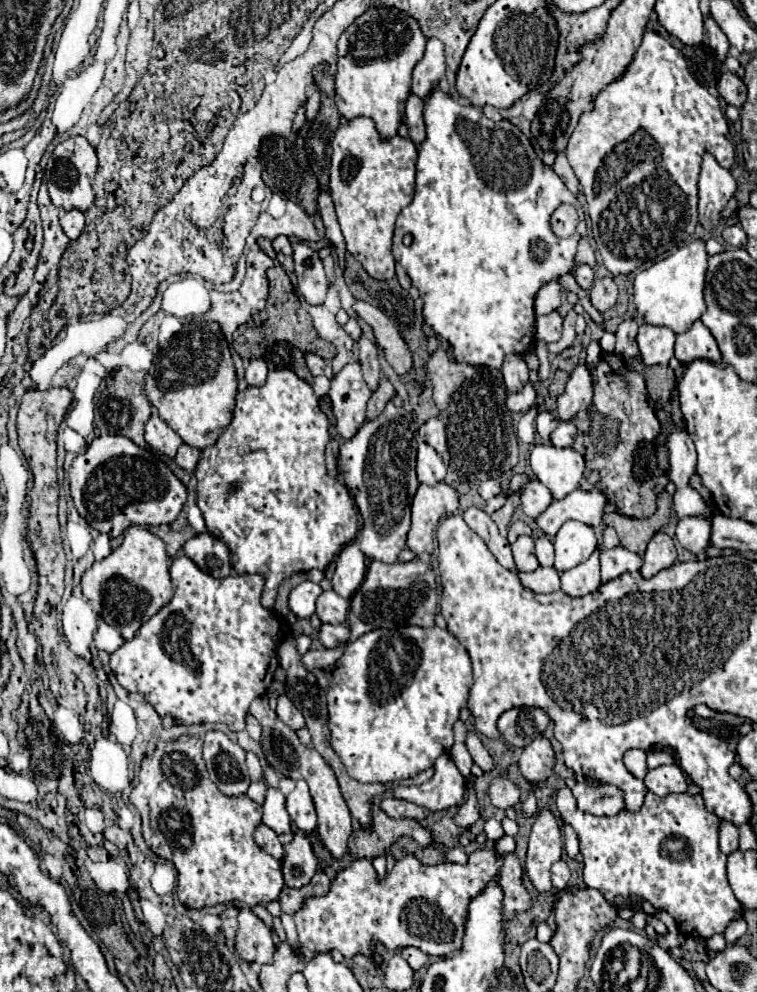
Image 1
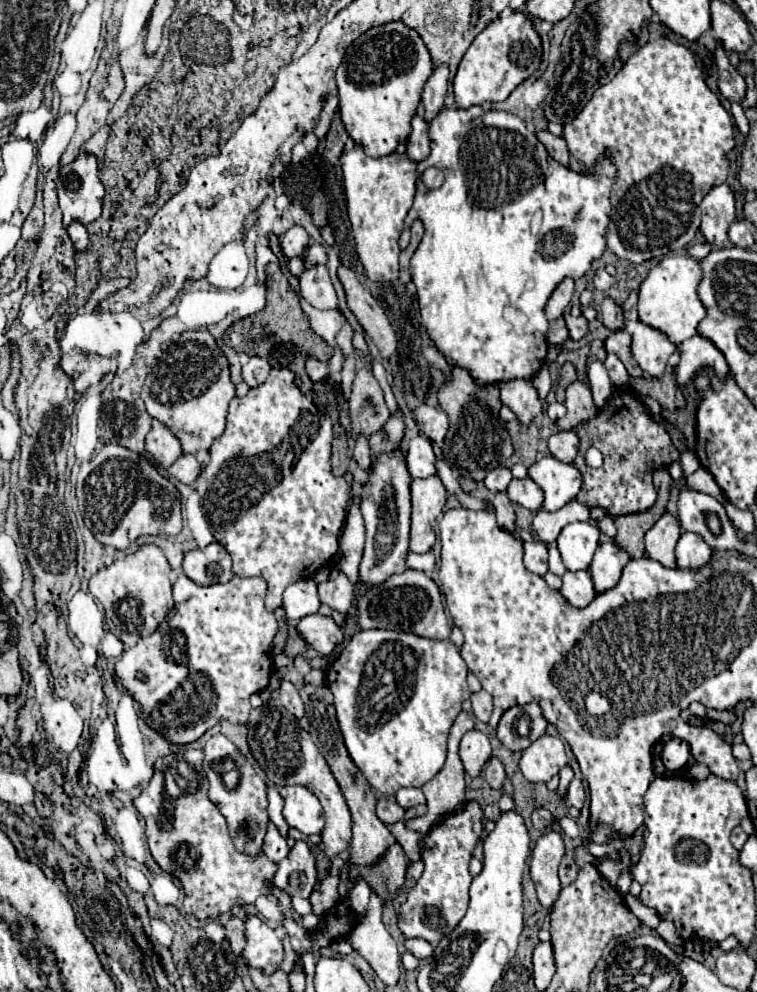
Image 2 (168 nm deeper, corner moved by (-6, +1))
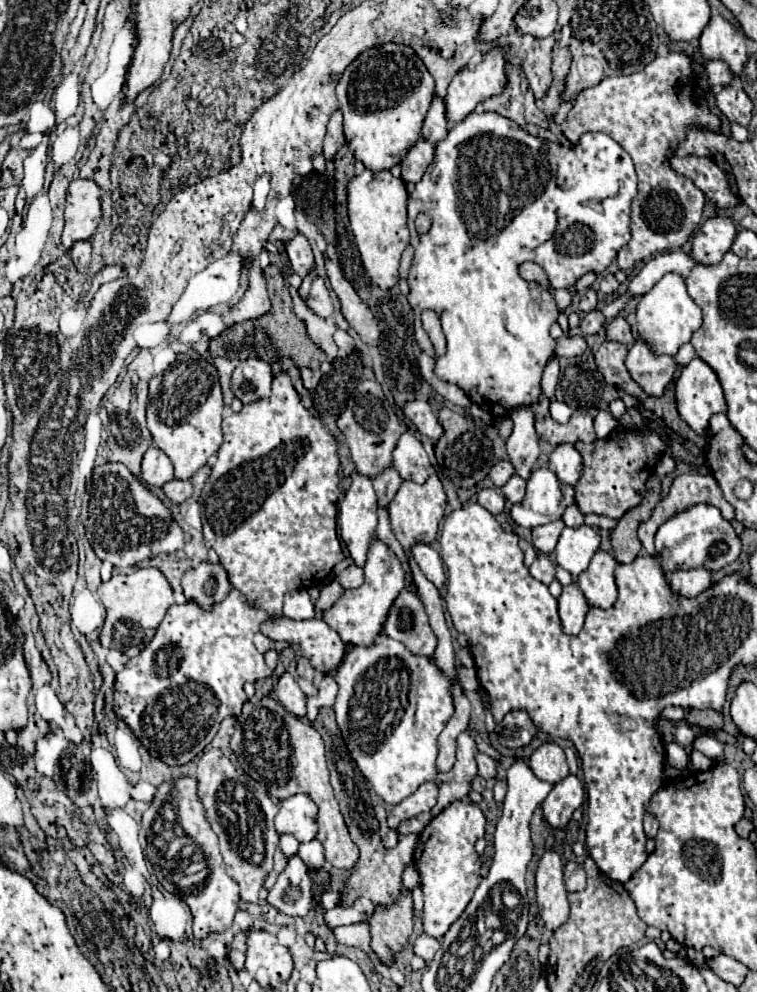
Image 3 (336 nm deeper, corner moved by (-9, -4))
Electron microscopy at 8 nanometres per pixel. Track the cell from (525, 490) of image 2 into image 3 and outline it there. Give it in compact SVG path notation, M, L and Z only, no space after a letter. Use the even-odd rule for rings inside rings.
M512 475L502 487L502 495L510 501L510 503L520 503L524 499L524 487L526 487L526 481L518 475Z

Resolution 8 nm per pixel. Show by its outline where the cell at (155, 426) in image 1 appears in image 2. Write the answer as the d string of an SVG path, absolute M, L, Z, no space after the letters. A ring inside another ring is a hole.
M153 420L153 428L145 438L145 448L163 468L169 468L183 454L179 438L175 438L175 434L171 434L171 430L167 430L167 426L163 426L159 420Z

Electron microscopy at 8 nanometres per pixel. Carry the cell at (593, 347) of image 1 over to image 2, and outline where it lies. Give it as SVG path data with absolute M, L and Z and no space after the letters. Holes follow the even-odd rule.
M593 360L587 366L587 378L589 378L589 386L593 392L593 400L597 404L597 408L603 408L605 402L611 396L611 378L607 374L607 368L601 360Z

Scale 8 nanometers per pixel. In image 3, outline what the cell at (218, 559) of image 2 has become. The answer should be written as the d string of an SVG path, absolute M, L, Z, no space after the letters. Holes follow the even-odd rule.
M200 563L194 569L188 569L182 577L186 601L198 603L204 611L210 611L214 603L220 603L230 593L228 575L220 563Z

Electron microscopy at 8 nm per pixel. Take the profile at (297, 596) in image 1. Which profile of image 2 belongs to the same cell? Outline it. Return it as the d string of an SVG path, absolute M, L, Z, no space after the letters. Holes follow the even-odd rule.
M299 580L291 586L287 586L283 594L283 608L287 612L287 618L297 622L299 618L311 616L319 610L319 594L317 584L313 580Z

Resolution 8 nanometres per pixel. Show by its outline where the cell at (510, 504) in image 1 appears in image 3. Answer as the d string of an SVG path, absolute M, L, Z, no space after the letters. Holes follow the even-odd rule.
M482 489L478 493L478 503L494 515L504 511L504 497L496 489Z

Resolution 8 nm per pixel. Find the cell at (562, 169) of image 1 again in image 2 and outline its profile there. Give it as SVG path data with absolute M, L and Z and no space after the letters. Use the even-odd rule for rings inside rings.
M537 132L537 138L543 142L543 146L547 148L549 156L553 160L557 160L565 168L569 168L569 150L567 150L567 144L563 142L563 138L557 138L549 132Z

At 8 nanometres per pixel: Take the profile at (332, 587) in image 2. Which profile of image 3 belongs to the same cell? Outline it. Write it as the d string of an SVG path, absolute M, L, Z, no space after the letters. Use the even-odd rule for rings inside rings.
M350 565L338 575L338 581L340 581L340 585L344 585L344 589L360 587L364 583L364 571L358 565Z

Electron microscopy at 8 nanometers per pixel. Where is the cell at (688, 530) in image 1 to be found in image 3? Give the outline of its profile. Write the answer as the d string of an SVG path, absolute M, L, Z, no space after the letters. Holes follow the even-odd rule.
M704 567L692 569L692 571L674 571L668 583L674 595L682 595L690 599L710 587L710 573Z

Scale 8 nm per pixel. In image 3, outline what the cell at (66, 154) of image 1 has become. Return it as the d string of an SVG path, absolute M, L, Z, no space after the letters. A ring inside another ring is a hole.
M76 179L70 183L66 197L66 225L62 245L70 249L76 241L88 241L102 217L100 187L90 179Z

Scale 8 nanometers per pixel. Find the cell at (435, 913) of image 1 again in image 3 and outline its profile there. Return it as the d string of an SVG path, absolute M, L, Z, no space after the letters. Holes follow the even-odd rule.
M456 801L438 813L420 833L414 853L414 865L420 875L424 895L424 933L442 939L450 925L462 915L480 883L480 855L474 851L474 841L484 837L486 819L482 811L470 801ZM462 833L462 835L456 835Z

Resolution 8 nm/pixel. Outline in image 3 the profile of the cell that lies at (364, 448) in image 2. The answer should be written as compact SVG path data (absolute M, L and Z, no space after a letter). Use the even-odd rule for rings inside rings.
M360 473L352 475L352 485L340 503L340 535L346 543L350 557L358 567L364 567L368 547L374 539L378 525L378 505L372 481Z

